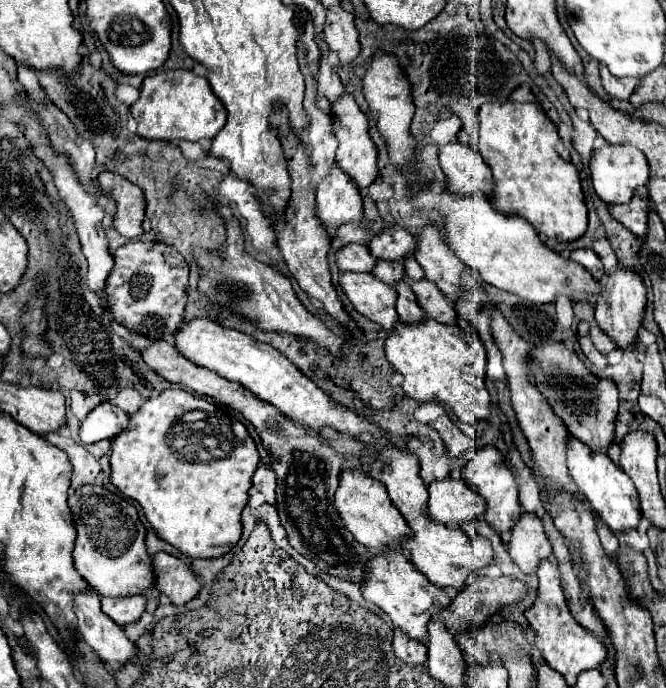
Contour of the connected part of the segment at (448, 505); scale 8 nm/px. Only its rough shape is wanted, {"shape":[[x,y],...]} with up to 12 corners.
{"shape":[[464,480],[432,482],[432,520],[460,526],[486,502]]}

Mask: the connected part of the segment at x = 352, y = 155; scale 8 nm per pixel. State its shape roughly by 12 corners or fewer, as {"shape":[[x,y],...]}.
{"shape":[[350,94],[332,106],[336,164],[358,190],[380,178],[368,120]]}

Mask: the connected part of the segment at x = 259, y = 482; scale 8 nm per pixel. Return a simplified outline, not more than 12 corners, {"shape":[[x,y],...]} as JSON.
{"shape":[[260,464],[252,484],[276,504],[276,474]]}

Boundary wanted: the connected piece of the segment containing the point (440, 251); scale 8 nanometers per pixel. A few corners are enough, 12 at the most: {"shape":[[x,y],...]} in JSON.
{"shape":[[426,226],[414,258],[452,304],[464,264]]}

